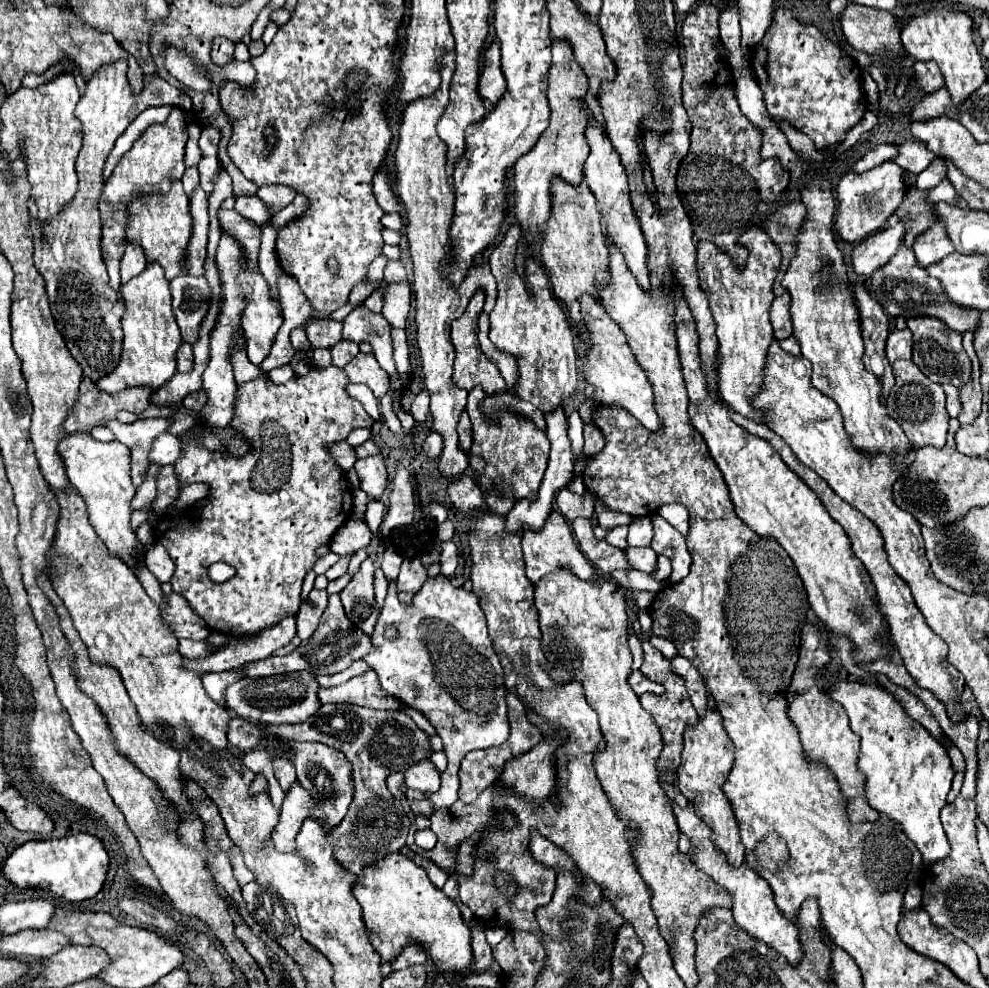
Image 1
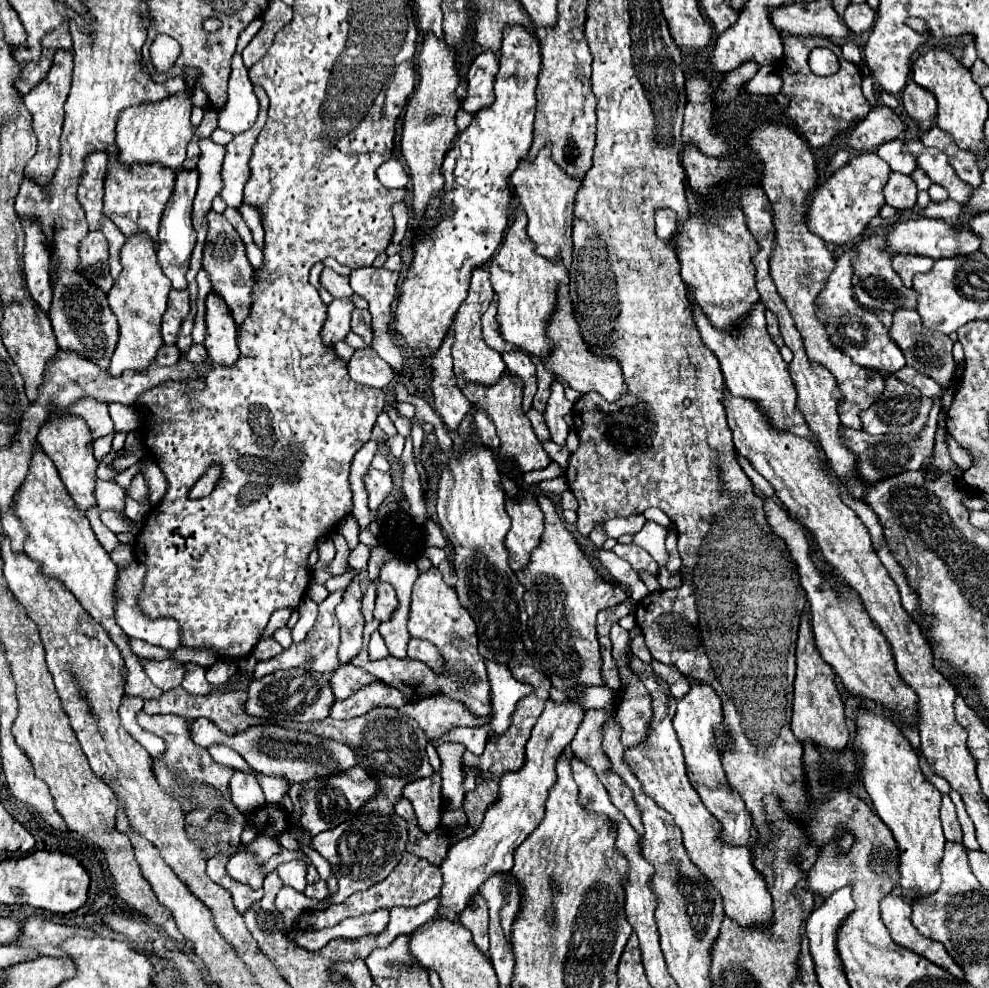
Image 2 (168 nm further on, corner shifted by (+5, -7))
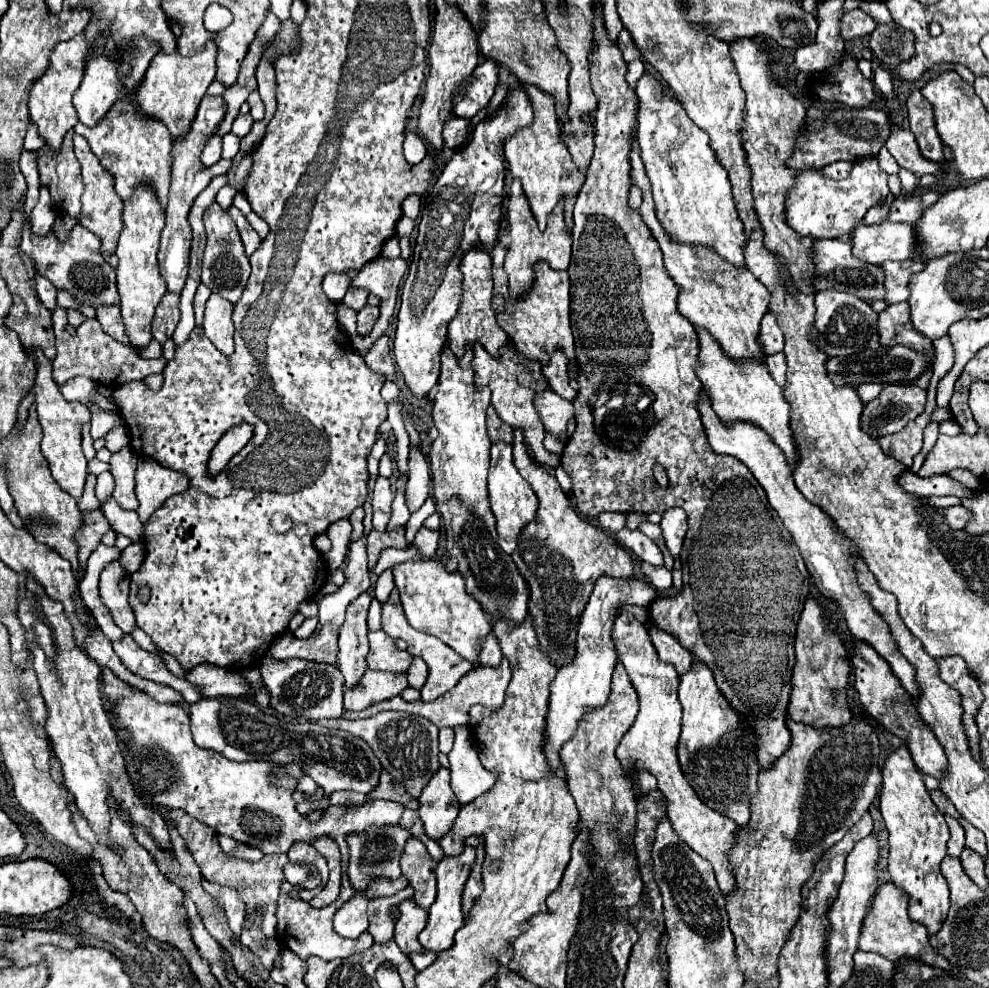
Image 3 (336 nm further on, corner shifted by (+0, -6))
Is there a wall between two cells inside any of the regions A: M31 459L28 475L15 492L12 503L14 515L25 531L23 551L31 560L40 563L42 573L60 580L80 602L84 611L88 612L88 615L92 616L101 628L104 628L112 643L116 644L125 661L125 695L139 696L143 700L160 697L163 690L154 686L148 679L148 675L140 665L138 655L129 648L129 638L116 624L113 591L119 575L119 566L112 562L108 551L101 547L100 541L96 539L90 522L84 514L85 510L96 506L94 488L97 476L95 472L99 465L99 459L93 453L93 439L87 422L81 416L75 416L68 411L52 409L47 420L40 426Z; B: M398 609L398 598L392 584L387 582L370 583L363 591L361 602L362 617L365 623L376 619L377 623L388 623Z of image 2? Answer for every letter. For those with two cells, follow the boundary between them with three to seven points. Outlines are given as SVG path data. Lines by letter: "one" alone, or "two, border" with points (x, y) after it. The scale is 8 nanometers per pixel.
A: two, border (38, 441), (41, 450), (53, 464), (67, 493), (83, 513)
B: two, border (377, 583), (372, 611), (373, 618)

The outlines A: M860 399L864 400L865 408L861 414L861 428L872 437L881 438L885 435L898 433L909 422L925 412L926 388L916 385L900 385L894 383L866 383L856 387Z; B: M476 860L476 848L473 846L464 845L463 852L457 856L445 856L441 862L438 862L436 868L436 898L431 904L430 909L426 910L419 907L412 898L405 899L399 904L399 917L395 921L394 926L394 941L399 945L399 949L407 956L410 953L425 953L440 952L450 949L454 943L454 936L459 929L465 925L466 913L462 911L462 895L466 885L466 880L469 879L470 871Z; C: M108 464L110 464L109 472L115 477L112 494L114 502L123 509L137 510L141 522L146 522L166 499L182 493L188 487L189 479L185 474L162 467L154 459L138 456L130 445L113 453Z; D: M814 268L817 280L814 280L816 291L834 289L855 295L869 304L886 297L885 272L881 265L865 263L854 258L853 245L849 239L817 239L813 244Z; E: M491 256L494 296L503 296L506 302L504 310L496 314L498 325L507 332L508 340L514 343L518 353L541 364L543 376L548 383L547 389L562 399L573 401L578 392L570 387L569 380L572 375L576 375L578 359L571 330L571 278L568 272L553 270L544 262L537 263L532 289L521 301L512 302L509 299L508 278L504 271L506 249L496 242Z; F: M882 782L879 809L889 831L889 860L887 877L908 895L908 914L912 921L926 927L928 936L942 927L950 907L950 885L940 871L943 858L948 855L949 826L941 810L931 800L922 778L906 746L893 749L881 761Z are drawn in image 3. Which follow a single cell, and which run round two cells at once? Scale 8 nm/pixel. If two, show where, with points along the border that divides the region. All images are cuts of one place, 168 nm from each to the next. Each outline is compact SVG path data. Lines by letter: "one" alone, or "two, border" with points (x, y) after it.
A: two, border (887, 383), (876, 397), (865, 404)
B: two, border (428, 910), (426, 924), (417, 937), (426, 951)
C: two, border (140, 456), (136, 470), (133, 473), (133, 489), (137, 500), (137, 509)
D: one
E: two, border (542, 366), (560, 350), (564, 354), (571, 375)
F: one

